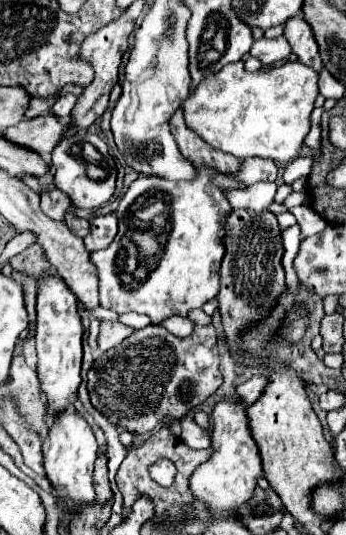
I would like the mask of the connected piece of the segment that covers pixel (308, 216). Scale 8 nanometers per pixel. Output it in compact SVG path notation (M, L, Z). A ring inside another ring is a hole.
M301 205L293 207L290 211L295 211L294 215L301 228L301 234L304 237L315 235L323 231L328 225L328 222L310 206L305 207L304 205Z

